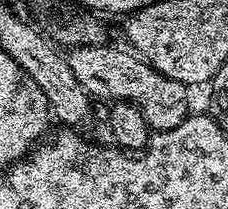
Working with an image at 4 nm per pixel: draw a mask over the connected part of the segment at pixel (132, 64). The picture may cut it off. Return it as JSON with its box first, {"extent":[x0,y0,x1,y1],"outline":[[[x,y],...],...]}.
{"extent":[67,44,190,131],"outline":[[[106,44],[104,46],[78,46],[68,51],[67,57],[71,72],[75,72],[75,80],[83,84],[83,88],[89,93],[90,98],[100,100],[105,104],[115,102],[129,102],[139,112],[143,112],[143,120],[149,126],[150,131],[170,130],[179,124],[183,124],[185,118],[190,117],[189,94],[190,91],[179,80],[171,80],[163,76],[154,66],[150,66],[144,58],[138,56],[132,49],[120,50],[117,46]]]}

